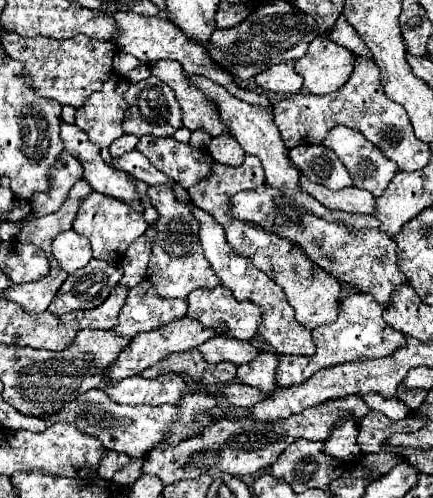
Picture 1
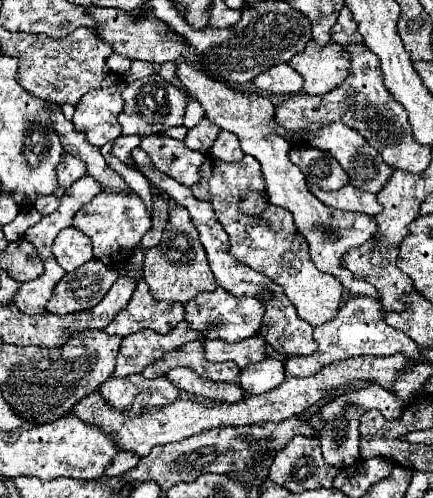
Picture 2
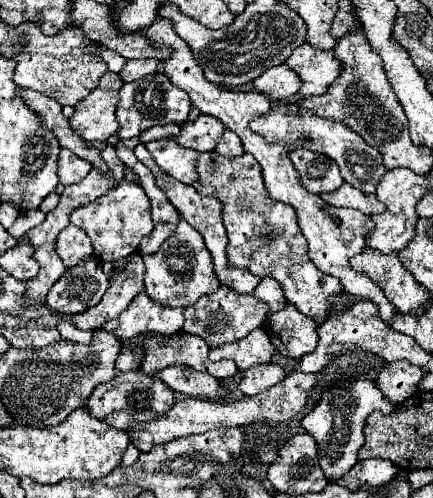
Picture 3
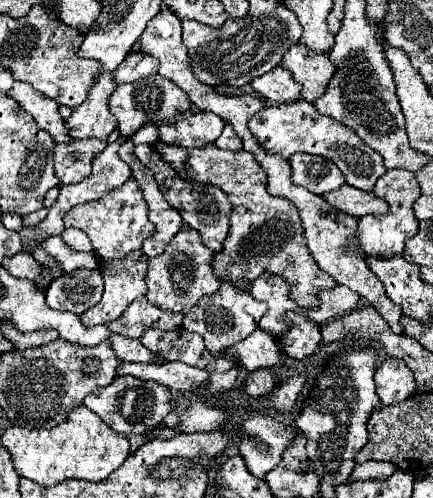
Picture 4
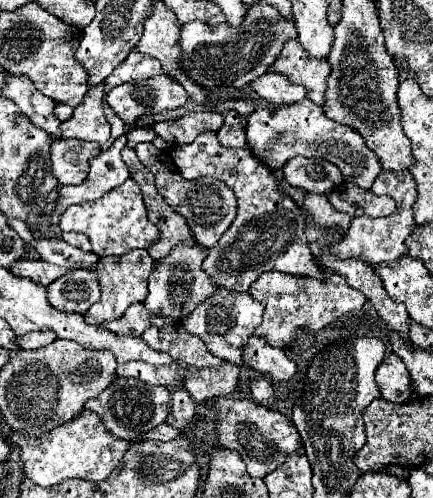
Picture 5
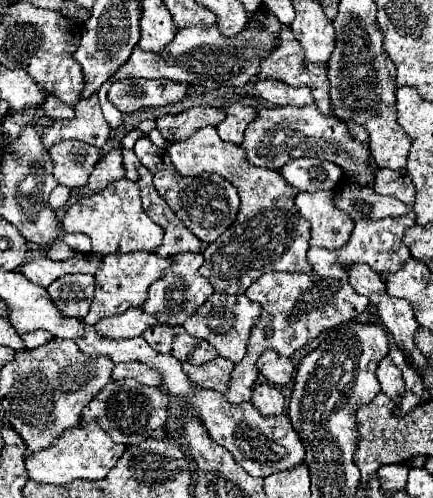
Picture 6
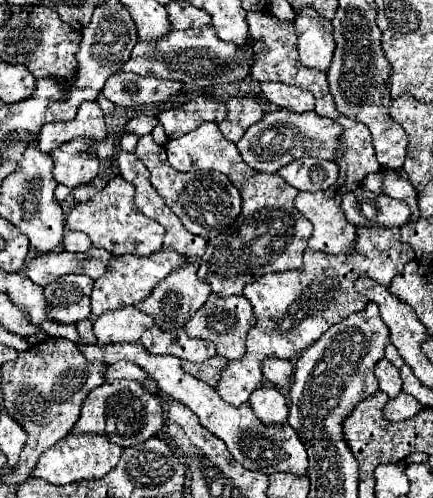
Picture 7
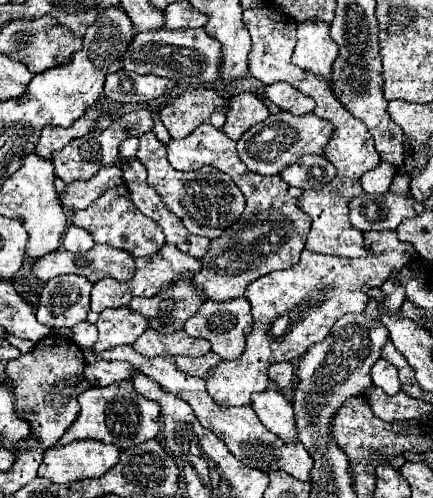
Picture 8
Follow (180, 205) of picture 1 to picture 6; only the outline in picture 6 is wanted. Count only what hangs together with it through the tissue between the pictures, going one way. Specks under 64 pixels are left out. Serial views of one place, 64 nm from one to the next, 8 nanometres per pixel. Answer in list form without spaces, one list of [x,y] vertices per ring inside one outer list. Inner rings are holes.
[[[180,252],[172,256],[172,266],[168,270],[164,270],[162,278],[158,278],[154,284],[150,284],[148,288],[148,298],[142,304],[144,312],[148,312],[150,316],[156,316],[160,324],[170,324],[170,326],[180,326],[184,324],[184,320],[188,316],[192,316],[196,312],[198,306],[202,306],[208,296],[214,292],[214,286],[208,282],[208,278],[204,278],[198,268],[202,266],[204,256],[200,252]]]

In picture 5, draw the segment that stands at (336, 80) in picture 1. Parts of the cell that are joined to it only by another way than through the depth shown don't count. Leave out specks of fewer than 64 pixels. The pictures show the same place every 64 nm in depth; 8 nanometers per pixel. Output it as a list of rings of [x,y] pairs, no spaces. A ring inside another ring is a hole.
[[[290,40],[278,60],[272,64],[272,70],[286,74],[292,84],[302,84],[306,88],[308,100],[314,104],[324,104],[326,80],[332,70],[326,58],[310,58],[298,40]]]

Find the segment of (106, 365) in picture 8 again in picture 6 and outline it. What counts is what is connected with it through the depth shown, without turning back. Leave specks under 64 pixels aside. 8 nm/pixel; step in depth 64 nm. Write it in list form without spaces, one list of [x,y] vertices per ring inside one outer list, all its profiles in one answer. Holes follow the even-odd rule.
[[[140,362],[116,364],[116,368],[114,368],[114,372],[112,372],[112,378],[114,378],[114,380],[134,378],[134,380],[138,380],[140,384],[146,384],[146,386],[160,386],[160,384],[162,384],[160,372],[154,370],[154,368],[148,368],[146,364],[140,364]]]

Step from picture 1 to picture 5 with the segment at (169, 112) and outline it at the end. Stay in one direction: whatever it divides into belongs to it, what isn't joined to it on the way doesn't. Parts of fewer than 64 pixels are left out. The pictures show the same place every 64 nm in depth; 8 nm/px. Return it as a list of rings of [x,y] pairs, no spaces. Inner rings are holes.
[[[152,76],[152,78],[146,78],[146,80],[136,80],[136,82],[128,82],[128,84],[120,84],[116,88],[112,88],[106,96],[106,102],[110,104],[110,108],[116,112],[116,116],[126,124],[126,132],[134,128],[136,120],[144,114],[162,114],[164,110],[174,110],[174,108],[180,108],[184,106],[188,100],[188,94],[186,90],[176,82],[172,80],[170,76]]]

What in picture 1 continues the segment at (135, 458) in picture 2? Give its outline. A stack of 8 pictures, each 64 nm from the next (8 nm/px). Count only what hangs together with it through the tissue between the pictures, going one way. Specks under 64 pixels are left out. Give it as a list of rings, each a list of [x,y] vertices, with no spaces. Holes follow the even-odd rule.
[[[106,452],[106,458],[102,458],[102,464],[98,468],[98,476],[104,480],[112,480],[114,472],[120,470],[126,462],[130,461],[129,456],[124,454],[116,454],[116,452]]]

